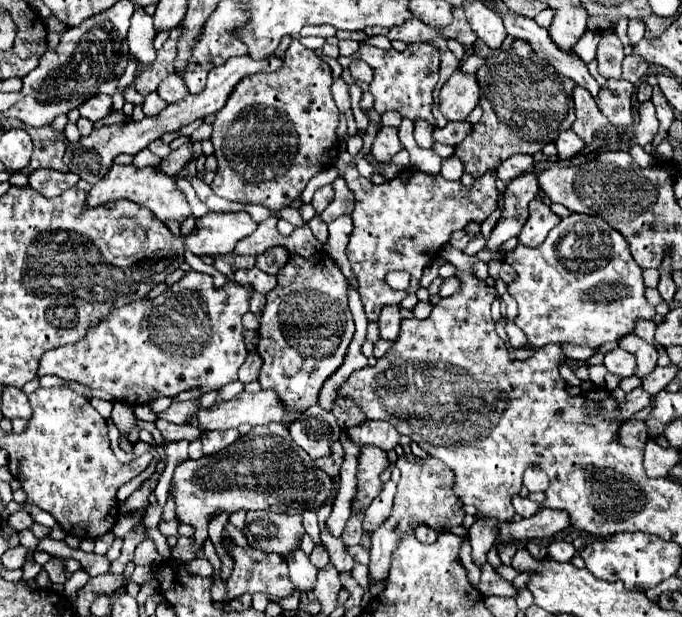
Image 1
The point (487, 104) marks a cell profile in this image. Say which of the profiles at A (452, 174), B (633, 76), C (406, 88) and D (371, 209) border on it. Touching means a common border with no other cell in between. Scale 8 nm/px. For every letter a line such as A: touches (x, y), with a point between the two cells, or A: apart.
A: touches (460, 162)
B: apart
C: apart
D: touches (485, 173)

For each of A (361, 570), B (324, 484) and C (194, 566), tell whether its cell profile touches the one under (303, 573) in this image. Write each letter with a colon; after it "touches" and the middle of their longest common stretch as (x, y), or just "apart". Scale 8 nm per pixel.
A: apart
B: apart
C: apart

